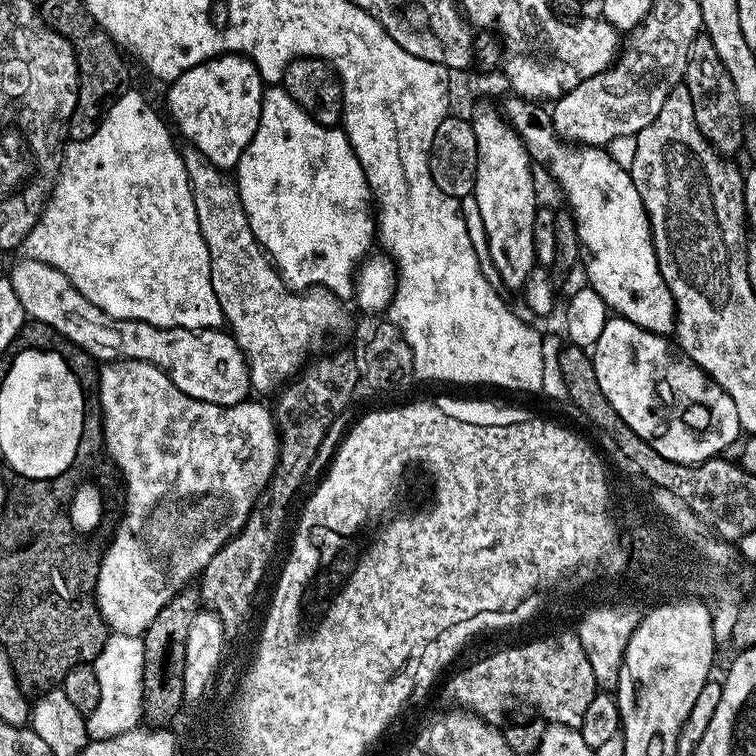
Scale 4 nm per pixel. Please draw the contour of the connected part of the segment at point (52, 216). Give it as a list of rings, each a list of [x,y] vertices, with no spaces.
[[[129,90],[124,92],[119,96],[119,98],[114,101],[110,106],[110,110],[104,115],[104,119],[99,121],[95,125],[96,128],[92,133],[89,134],[85,140],[80,140],[77,144],[72,144],[63,149],[62,152],[62,163],[60,166],[60,174],[56,178],[56,185],[52,188],[52,195],[48,197],[48,202],[44,206],[44,213],[38,218],[38,222],[34,226],[34,230],[30,230],[30,234],[25,238],[22,245],[22,252],[25,257],[29,260],[37,260],[38,262],[46,262],[50,266],[54,266],[58,270],[62,270],[62,274],[66,274],[66,278],[70,278],[70,282],[74,287],[81,292],[87,300],[94,302],[94,306],[98,306],[98,310],[102,310],[106,314],[110,314],[116,320],[137,320],[138,322],[146,322],[147,324],[153,324],[159,328],[190,328],[193,330],[220,330],[225,327],[226,321],[224,318],[224,311],[222,306],[218,302],[218,298],[214,294],[214,286],[212,285],[212,279],[210,278],[210,250],[206,250],[206,242],[202,238],[202,230],[200,229],[200,223],[198,222],[198,214],[194,214],[194,198],[190,194],[190,182],[188,181],[188,171],[184,165],[184,157],[182,155],[181,149],[175,148],[172,145],[173,133],[170,131],[169,125],[163,124],[160,121],[160,116],[151,108],[150,105],[144,101],[144,96],[140,92],[135,92],[135,90]]]

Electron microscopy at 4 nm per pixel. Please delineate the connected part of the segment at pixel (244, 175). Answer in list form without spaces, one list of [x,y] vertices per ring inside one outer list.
[[[282,86],[265,87],[260,125],[250,142],[250,146],[246,146],[242,158],[236,163],[234,183],[236,189],[240,192],[240,201],[248,215],[250,230],[255,234],[256,241],[264,247],[264,251],[268,253],[269,261],[276,265],[277,272],[279,272],[280,277],[284,279],[289,288],[293,290],[329,288],[335,296],[339,296],[345,302],[353,299],[357,265],[365,256],[369,255],[370,249],[373,247],[373,245],[371,246],[372,240],[374,244],[374,233],[377,231],[378,225],[374,219],[374,197],[372,191],[368,188],[366,174],[362,174],[362,166],[350,146],[343,127],[327,128],[322,126],[313,116],[306,114],[306,110],[302,110],[302,106],[298,106],[298,102],[294,102],[294,98],[290,98],[290,94]]]

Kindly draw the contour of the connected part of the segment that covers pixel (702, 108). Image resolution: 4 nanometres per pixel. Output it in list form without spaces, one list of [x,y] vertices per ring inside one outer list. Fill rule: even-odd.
[[[701,34],[694,38],[694,42],[690,42],[682,84],[690,94],[694,122],[700,133],[708,139],[714,151],[725,158],[732,158],[744,144],[746,113],[738,102],[734,82],[730,82],[730,74],[726,74],[726,66],[722,66],[722,58],[718,58],[718,50],[714,50],[714,42],[710,42],[708,36]]]

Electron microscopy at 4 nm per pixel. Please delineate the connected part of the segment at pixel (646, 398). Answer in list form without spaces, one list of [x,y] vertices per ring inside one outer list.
[[[613,315],[606,322],[602,338],[598,338],[590,355],[594,362],[594,374],[598,374],[602,394],[610,398],[610,406],[614,406],[614,410],[622,414],[622,422],[626,422],[626,426],[630,426],[638,438],[650,442],[650,446],[654,446],[662,458],[679,464],[700,464],[703,460],[727,453],[728,447],[741,435],[738,410],[734,410],[730,394],[726,394],[722,386],[718,386],[701,368],[691,363],[668,336],[660,336],[622,316]]]

